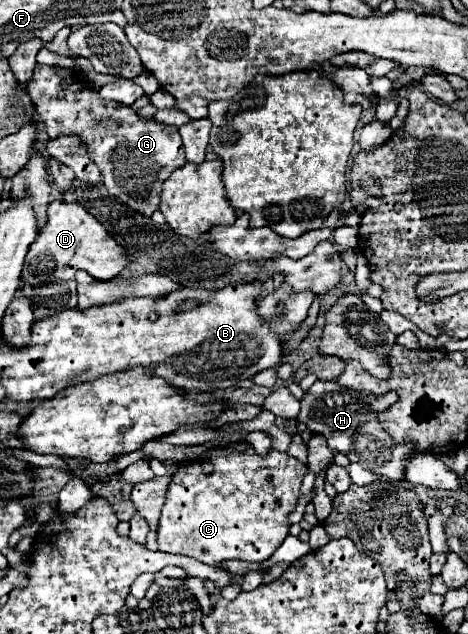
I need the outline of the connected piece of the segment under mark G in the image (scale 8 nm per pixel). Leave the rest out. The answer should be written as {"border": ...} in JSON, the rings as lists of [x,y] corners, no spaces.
{"border":[[[37,65],[33,79],[27,83],[27,93],[39,113],[39,121],[47,125],[47,135],[51,139],[61,133],[79,135],[89,149],[91,161],[101,169],[107,191],[129,209],[151,217],[159,209],[163,181],[187,163],[179,129],[175,125],[155,123],[153,119],[143,121],[131,107],[99,97],[99,93],[87,87],[79,77],[63,89],[65,73],[67,69]]]}

